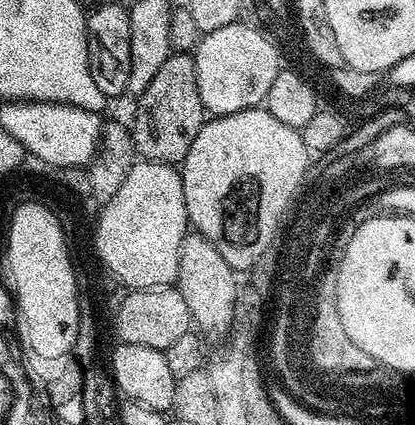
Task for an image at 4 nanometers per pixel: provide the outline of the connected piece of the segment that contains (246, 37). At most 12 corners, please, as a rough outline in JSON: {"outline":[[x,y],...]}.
{"outline":[[240,20],[204,35],[193,54],[210,115],[252,110],[278,58]]}

